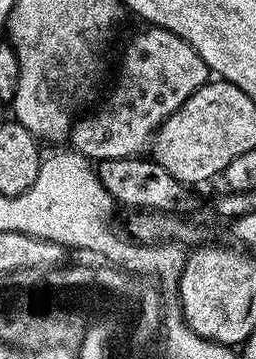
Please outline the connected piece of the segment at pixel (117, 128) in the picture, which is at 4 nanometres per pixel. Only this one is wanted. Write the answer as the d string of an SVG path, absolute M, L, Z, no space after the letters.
M144 26L125 46L116 85L105 98L104 105L93 116L81 115L72 125L71 151L80 152L93 162L139 157L147 153L162 121L170 118L186 98L193 96L209 80L206 62L202 62L194 46L165 28Z

